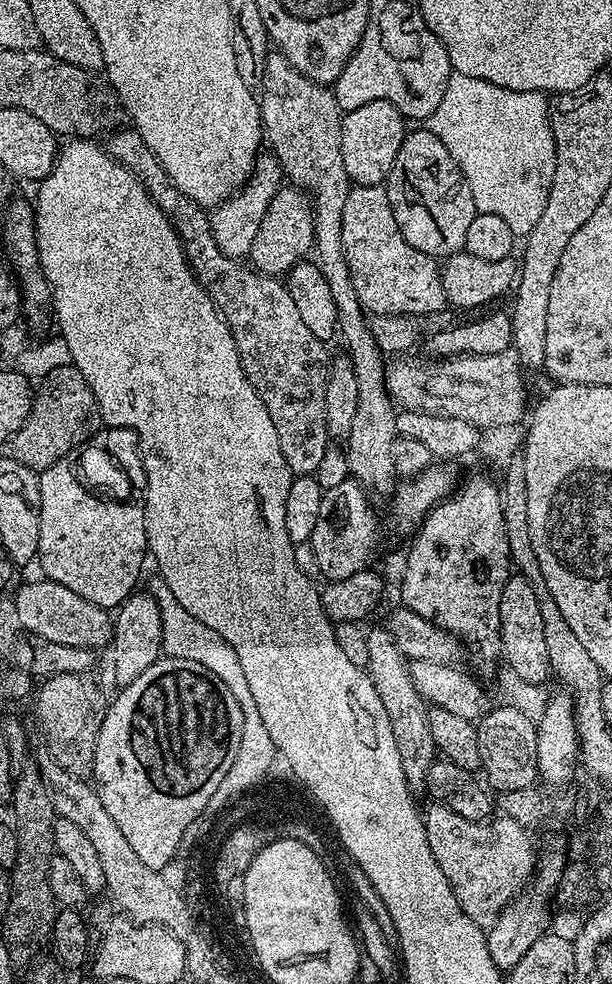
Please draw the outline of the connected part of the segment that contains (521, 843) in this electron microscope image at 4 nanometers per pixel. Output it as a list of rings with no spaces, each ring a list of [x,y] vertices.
[[[432,802],[429,805],[428,812],[426,808],[423,817],[430,850],[438,866],[442,866],[442,874],[446,874],[446,882],[454,890],[454,898],[458,898],[462,911],[478,927],[487,930],[500,917],[504,908],[524,891],[534,875],[538,848],[532,845],[533,833],[514,819],[501,814],[496,816],[497,820],[467,820],[462,818],[462,814],[454,814],[454,810],[450,810],[444,804]]]

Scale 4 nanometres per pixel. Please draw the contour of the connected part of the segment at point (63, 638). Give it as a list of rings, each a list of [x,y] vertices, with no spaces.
[[[39,578],[28,584],[20,593],[15,593],[18,618],[24,632],[41,635],[50,642],[62,642],[66,646],[78,646],[99,650],[112,638],[113,617],[103,608],[90,603],[86,598],[66,590],[66,586],[56,584],[47,578]]]

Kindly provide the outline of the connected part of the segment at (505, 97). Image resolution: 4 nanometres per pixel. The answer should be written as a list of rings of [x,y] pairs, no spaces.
[[[454,74],[446,86],[446,94],[442,94],[442,102],[438,102],[438,110],[434,110],[426,121],[428,131],[436,135],[446,150],[450,150],[450,158],[458,162],[466,182],[470,182],[476,211],[498,214],[498,218],[510,225],[517,238],[527,236],[534,226],[538,226],[538,218],[542,218],[542,210],[546,210],[546,198],[554,178],[556,147],[552,124],[548,121],[549,107],[549,97],[539,90],[506,90],[488,80]]]

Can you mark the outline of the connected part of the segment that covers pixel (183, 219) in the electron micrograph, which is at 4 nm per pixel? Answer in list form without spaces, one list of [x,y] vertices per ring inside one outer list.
[[[116,130],[107,137],[106,150],[130,174],[142,182],[142,186],[150,194],[150,198],[166,214],[166,218],[172,224],[180,236],[180,244],[188,256],[188,265],[192,267],[192,273],[196,280],[206,290],[206,294],[214,302],[214,306],[220,311],[220,317],[226,322],[230,334],[234,338],[234,346],[238,346],[240,365],[246,374],[246,378],[254,386],[258,398],[266,406],[270,414],[270,422],[274,422],[274,430],[278,430],[278,442],[282,446],[282,458],[286,458],[286,466],[292,472],[293,477],[311,476],[316,473],[321,465],[322,458],[330,447],[330,437],[326,426],[326,414],[324,413],[324,399],[326,398],[326,382],[330,371],[330,355],[324,349],[324,344],[312,333],[310,325],[304,321],[301,305],[294,302],[294,298],[288,292],[285,281],[275,276],[265,276],[262,272],[253,270],[247,263],[235,260],[220,253],[218,242],[212,233],[212,222],[205,205],[194,202],[186,194],[182,194],[174,186],[174,182],[162,170],[162,162],[142,142],[142,134],[135,130],[120,132]]]

